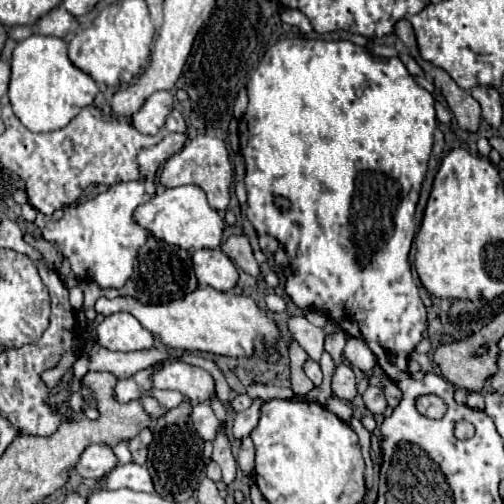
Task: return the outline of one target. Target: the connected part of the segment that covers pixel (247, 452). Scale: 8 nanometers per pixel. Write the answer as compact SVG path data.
M247 437L243 443L241 443L241 449L239 449L239 457L237 457L237 463L239 463L239 467L241 467L241 471L245 473L245 475L251 475L251 471L253 471L253 461L255 461L255 449L251 447L253 443L251 443L251 439Z

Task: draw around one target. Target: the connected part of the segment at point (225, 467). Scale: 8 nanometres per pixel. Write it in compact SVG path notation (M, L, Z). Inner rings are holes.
M217 435L213 441L213 461L223 471L223 483L231 485L237 479L237 463L231 453L231 443L227 435Z

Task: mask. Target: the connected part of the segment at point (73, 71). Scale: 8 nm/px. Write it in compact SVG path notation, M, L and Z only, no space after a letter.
M31 35L13 49L9 101L13 113L29 131L43 133L65 127L83 107L95 101L97 93L95 81L69 61L67 43L61 37Z

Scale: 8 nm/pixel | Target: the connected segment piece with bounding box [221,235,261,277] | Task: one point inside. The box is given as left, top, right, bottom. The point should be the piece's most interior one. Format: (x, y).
(238, 248)

